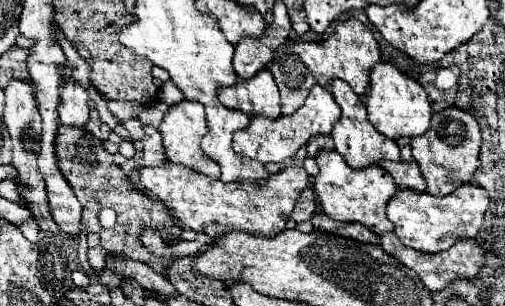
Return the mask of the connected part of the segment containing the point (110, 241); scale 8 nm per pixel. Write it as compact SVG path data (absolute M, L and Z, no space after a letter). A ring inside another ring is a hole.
M59 125L57 155L59 155L59 169L63 171L65 179L71 183L71 189L75 191L77 199L83 205L81 231L83 233L99 233L101 245L109 255L123 255L127 259L141 261L145 265L151 265L151 269L155 273L167 277L167 269L171 267L173 261L177 261L177 257L155 257L141 243L141 231L143 229L159 231L163 241L167 241L169 245L177 245L181 241L179 237L181 237L183 229L177 225L171 211L167 211L165 203L137 191L131 185L129 177L121 171L121 167L115 165L113 155L103 147L103 143L99 139L95 139L95 135L83 131L83 129ZM103 207L111 207L117 213L117 223L113 229L105 229L99 223L99 211Z

